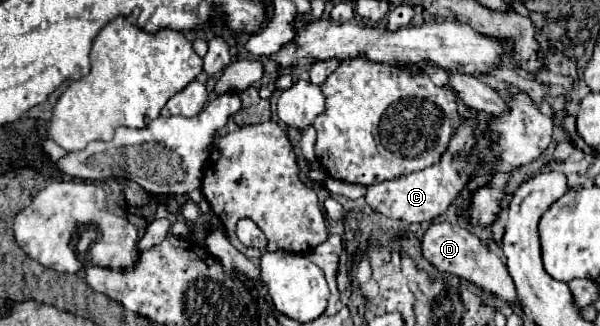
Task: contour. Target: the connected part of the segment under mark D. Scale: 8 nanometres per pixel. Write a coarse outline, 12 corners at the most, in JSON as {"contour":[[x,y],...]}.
{"contour":[[433,223],[423,255],[507,303],[515,285],[499,255],[469,229]]}

